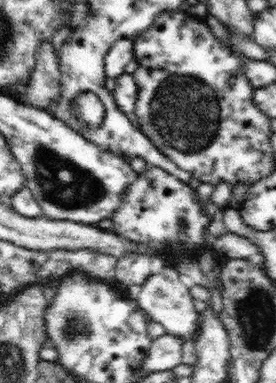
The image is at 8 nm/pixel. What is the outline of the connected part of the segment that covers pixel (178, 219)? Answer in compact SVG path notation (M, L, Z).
M150 166L143 173L138 173L135 184L132 184L123 193L121 201L121 206L111 217L113 224L115 224L112 231L135 244L152 246L175 244L177 242L196 248L203 245L203 243L208 243L204 240L204 230L212 219L207 217L205 212L202 213L195 190L191 189L188 183L179 180L175 175L169 174L163 169Z

